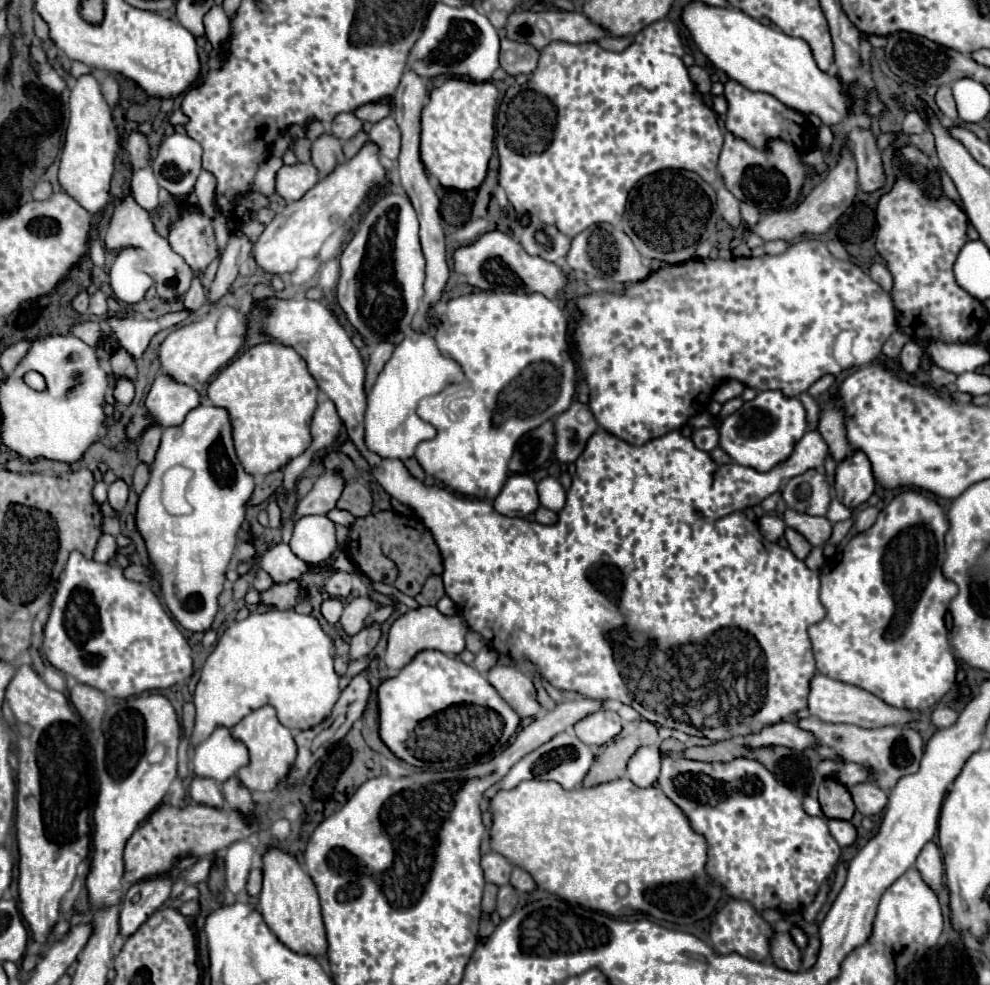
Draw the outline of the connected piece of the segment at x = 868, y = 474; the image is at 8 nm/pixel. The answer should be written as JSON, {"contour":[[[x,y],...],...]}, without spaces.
{"contour":[[[853,451],[837,465],[835,489],[839,501],[853,509],[867,501],[875,491],[875,477],[871,471],[871,463],[863,451]]]}

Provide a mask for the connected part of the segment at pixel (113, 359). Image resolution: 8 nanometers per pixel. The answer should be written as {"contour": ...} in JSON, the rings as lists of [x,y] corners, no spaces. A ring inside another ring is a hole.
{"contour":[[[117,347],[111,351],[109,367],[115,377],[125,377],[129,381],[137,379],[137,363],[131,353],[127,353],[123,347]]]}

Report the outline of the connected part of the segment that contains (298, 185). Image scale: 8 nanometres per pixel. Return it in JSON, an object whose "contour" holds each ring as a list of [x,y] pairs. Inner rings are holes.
{"contour":[[[297,163],[283,165],[277,173],[277,195],[281,195],[287,203],[301,199],[315,183],[319,181],[319,173],[313,163]]]}

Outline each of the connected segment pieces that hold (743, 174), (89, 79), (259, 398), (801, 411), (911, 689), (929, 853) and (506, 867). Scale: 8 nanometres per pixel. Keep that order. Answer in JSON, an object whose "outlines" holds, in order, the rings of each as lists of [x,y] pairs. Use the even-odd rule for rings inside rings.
{"outlines":[[[[725,133],[725,143],[719,155],[719,175],[739,201],[749,201],[761,213],[791,211],[799,203],[803,183],[807,181],[807,165],[803,163],[801,153],[779,137],[769,139],[767,149],[761,151],[749,145],[745,139]]],[[[81,75],[75,79],[69,97],[69,127],[65,135],[65,147],[59,163],[59,183],[75,201],[79,201],[89,213],[99,213],[109,203],[109,185],[113,175],[115,151],[117,151],[117,129],[111,115],[111,105],[103,97],[101,83],[95,75]]],[[[279,341],[247,349],[207,389],[211,403],[229,411],[237,457],[251,475],[283,469],[311,445],[311,417],[317,407],[317,393],[317,381],[309,375],[303,357],[287,345],[279,345]]],[[[761,391],[753,401],[743,403],[733,415],[723,419],[719,429],[719,445],[731,459],[743,467],[767,473],[791,455],[795,443],[807,431],[807,411],[797,397],[785,397],[783,391]]],[[[907,489],[879,511],[871,529],[849,539],[839,553],[837,565],[821,575],[821,603],[827,615],[809,627],[817,671],[875,693],[875,697],[891,707],[915,713],[933,709],[953,689],[957,661],[947,637],[945,613],[959,589],[943,577],[945,535],[947,515],[941,505],[919,489]]],[[[927,843],[921,851],[921,855],[915,861],[915,869],[919,869],[923,881],[935,891],[939,893],[941,889],[941,879],[943,879],[943,861],[941,861],[941,853],[937,849],[935,843]]],[[[489,851],[481,859],[481,867],[485,871],[485,879],[495,883],[495,885],[507,885],[509,875],[511,875],[511,863],[495,851]]]]}

